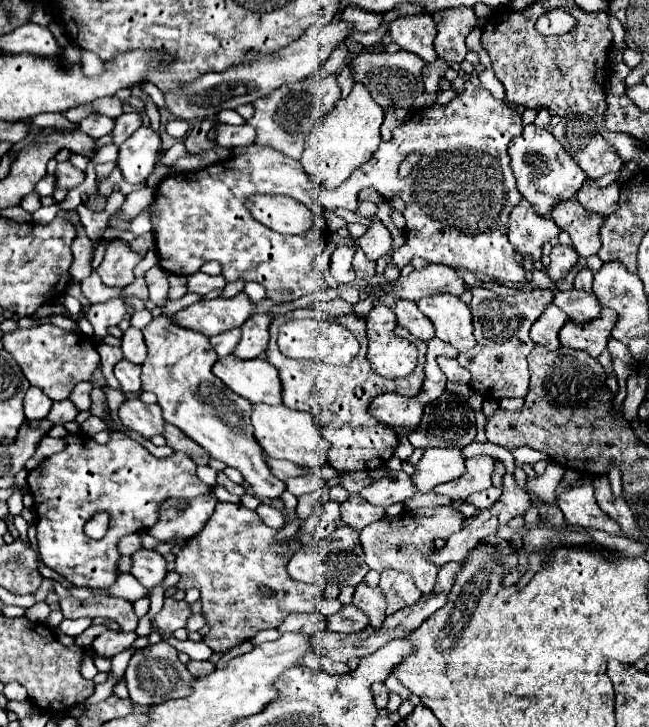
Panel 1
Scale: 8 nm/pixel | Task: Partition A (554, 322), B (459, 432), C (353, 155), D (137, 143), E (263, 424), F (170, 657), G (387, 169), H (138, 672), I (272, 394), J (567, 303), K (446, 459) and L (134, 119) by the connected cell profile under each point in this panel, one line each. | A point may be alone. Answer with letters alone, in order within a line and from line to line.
A
B
C
D
E
F H
G
I
J
K
L

